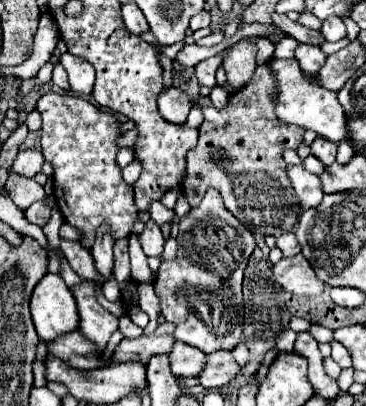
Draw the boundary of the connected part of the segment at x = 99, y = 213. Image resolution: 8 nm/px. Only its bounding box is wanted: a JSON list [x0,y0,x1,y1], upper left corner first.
[37,92,139,248]

